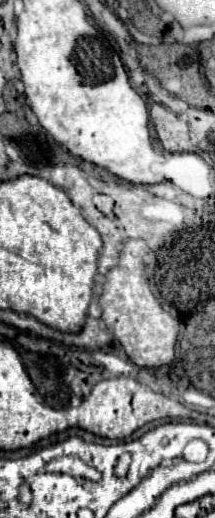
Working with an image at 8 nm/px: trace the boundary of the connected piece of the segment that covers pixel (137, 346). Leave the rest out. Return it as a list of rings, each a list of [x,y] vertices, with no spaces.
[[[129,239],[123,245],[119,263],[105,275],[103,293],[99,295],[99,305],[101,305],[101,321],[119,339],[127,357],[139,367],[153,369],[169,365],[173,361],[179,329],[177,321],[167,311],[161,309],[159,301],[153,297],[149,289],[149,281],[145,277],[145,269],[141,263],[145,253],[147,247],[141,239]]]

